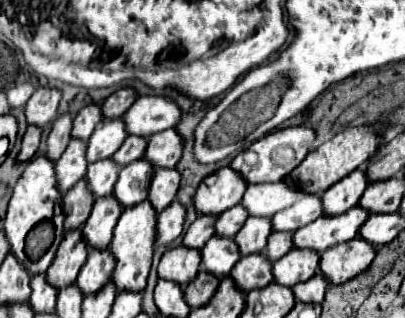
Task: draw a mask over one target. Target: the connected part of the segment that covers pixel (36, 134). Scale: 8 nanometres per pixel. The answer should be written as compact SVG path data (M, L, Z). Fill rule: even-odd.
M28 126L26 134L24 134L24 138L22 138L22 150L20 150L20 154L16 156L16 162L18 162L18 164L20 164L20 162L28 162L28 160L36 154L38 144L40 144L40 132L42 132L42 128L38 128L38 126Z

